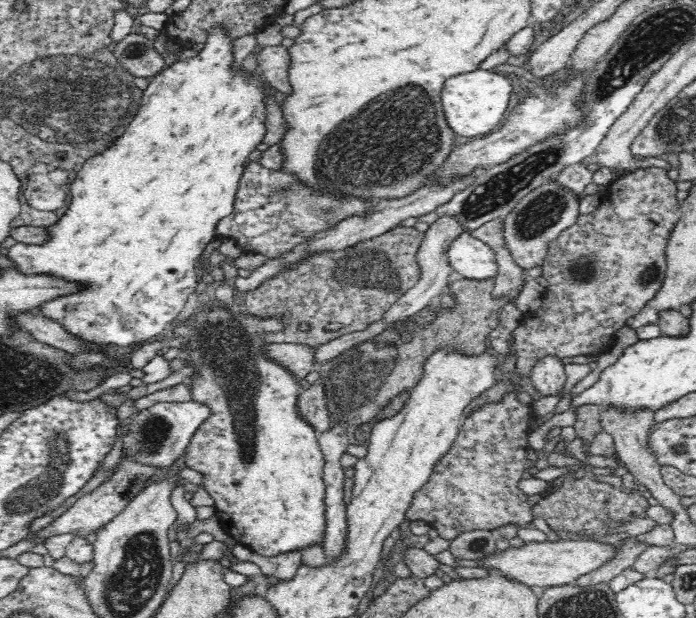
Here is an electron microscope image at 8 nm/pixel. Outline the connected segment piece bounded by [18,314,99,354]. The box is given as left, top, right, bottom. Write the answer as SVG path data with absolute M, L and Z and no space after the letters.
M24 314L18 316L18 324L26 328L28 333L32 334L39 342L60 349L70 354L76 352L98 352L99 346L87 344L80 338L75 338L70 331L60 328L58 322L52 322L44 316L34 316L34 314Z

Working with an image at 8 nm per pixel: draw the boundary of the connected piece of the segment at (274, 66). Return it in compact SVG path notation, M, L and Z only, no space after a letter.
M282 45L266 46L258 57L258 65L262 68L266 80L280 90L282 94L290 92L289 67L291 66L290 53Z

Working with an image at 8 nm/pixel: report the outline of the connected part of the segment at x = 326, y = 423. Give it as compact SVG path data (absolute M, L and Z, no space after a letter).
M317 382L307 390L302 390L297 398L297 408L302 420L310 423L317 434L330 430L332 420L325 403L323 386Z

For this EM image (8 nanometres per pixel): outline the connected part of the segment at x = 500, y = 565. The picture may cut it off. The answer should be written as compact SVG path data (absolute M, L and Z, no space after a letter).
M562 539L558 542L528 542L521 548L510 547L499 556L494 556L493 553L486 559L476 562L484 565L487 572L491 573L498 569L498 571L508 575L510 579L519 581L528 588L537 586L546 589L548 587L574 584L580 576L595 572L616 556L617 548L612 544L600 544L600 542L594 542L594 539L574 541Z

